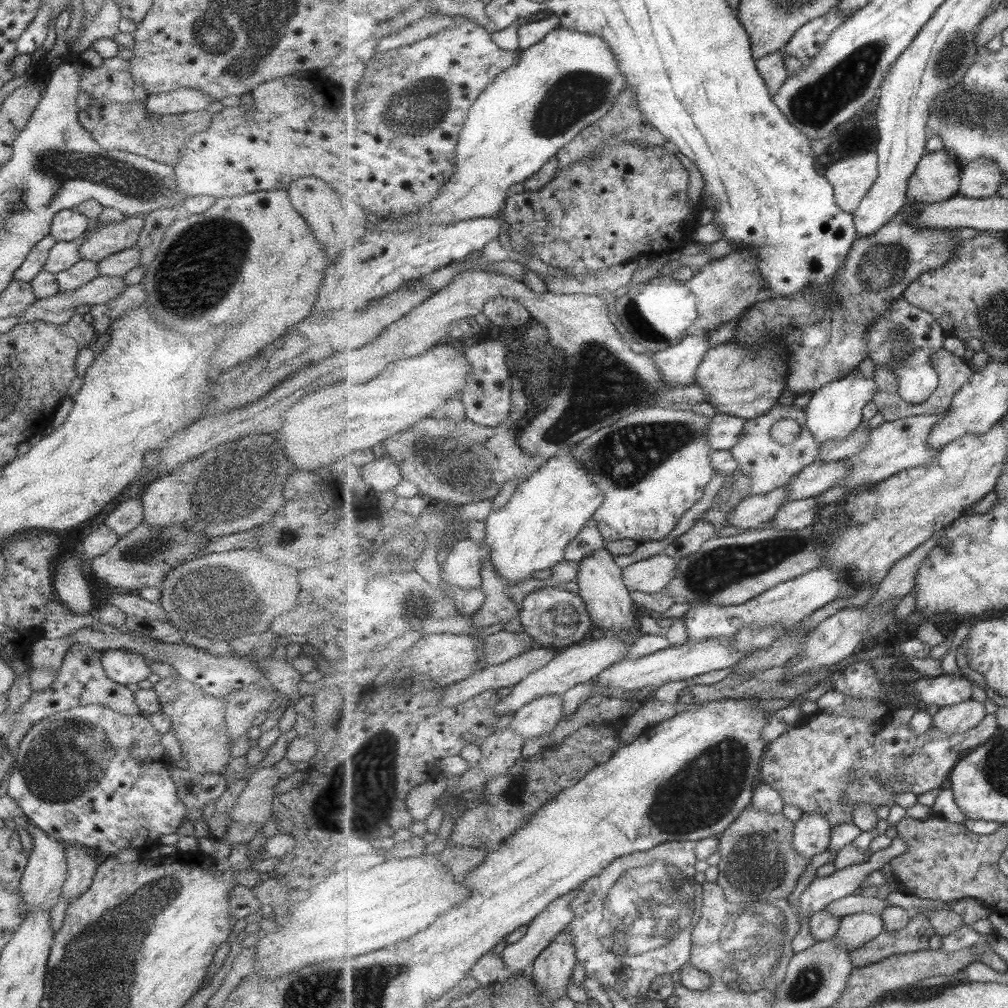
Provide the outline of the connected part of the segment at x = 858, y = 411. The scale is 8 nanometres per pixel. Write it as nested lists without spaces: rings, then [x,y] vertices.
[[[859,368],[848,377],[828,384],[815,391],[809,404],[803,409],[807,413],[810,430],[822,445],[830,440],[844,440],[865,423],[865,409],[875,400],[879,387],[875,379],[861,376]]]

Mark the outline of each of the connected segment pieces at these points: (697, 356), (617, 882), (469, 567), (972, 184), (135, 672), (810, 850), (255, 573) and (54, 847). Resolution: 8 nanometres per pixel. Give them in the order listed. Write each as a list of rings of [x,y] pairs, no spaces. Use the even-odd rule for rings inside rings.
[[[710,335],[684,338],[681,344],[653,353],[661,376],[668,385],[694,385],[710,348]]]
[[[674,840],[649,852],[624,856],[583,885],[572,904],[576,918],[565,932],[574,936],[579,963],[586,970],[586,977],[599,981],[602,987],[614,988],[622,997],[639,999],[648,995],[658,976],[674,975],[691,963],[704,901],[704,888],[700,880],[696,880],[696,864],[700,864],[696,842]]]
[[[470,538],[458,541],[443,564],[444,581],[462,590],[483,588],[484,558],[492,556],[492,549],[488,542],[476,544]]]
[[[990,158],[978,159],[964,167],[964,184],[960,194],[972,198],[990,198],[999,194],[1005,173],[1000,164]]]
[[[124,648],[103,651],[101,661],[110,680],[118,684],[136,684],[150,676],[150,660]]]
[[[806,813],[798,821],[795,850],[806,859],[825,854],[833,840],[833,829],[827,818],[817,813]]]
[[[256,548],[195,556],[168,571],[160,589],[158,603],[175,627],[225,641],[266,632],[272,620],[290,612],[298,604],[300,594],[298,572],[286,564],[266,562],[264,554]],[[264,576],[266,580],[262,580]]]
[[[28,820],[31,830],[32,843],[34,849],[29,854],[27,868],[24,868],[23,878],[20,884],[20,897],[28,904],[27,912],[32,912],[34,908],[40,910],[51,910],[59,901],[60,894],[67,878],[67,857],[65,845],[58,840],[52,839],[52,836],[46,832],[40,831],[30,820]]]

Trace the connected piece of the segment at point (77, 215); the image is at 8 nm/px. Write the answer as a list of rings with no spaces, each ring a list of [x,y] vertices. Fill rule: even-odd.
[[[62,209],[54,215],[49,234],[57,241],[81,240],[89,225],[88,217],[76,209]]]

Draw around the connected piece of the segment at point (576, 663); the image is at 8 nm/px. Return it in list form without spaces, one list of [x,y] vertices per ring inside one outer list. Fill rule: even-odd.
[[[639,632],[636,635],[630,636],[610,636],[602,637],[600,639],[590,639],[560,650],[560,655],[548,664],[548,666],[534,672],[524,679],[520,684],[513,687],[512,692],[506,695],[498,705],[496,705],[496,712],[506,716],[506,714],[517,713],[521,708],[524,708],[530,702],[534,702],[536,698],[546,695],[564,695],[568,690],[576,688],[578,684],[584,684],[584,682],[590,682],[592,678],[600,676],[608,668],[624,661],[628,658],[632,645],[638,643],[640,637],[644,637]]]

